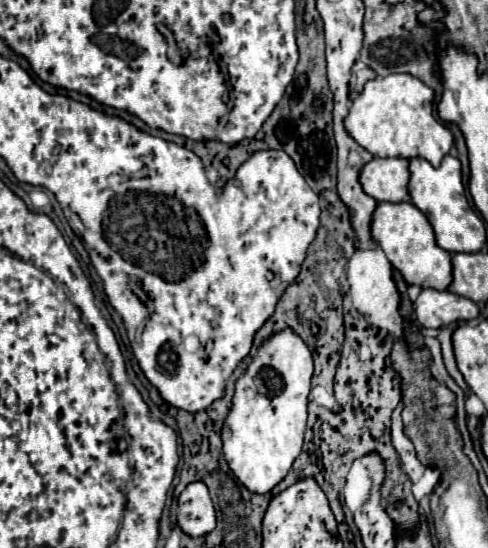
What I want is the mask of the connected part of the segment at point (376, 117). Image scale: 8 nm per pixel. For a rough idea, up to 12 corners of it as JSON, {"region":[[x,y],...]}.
{"region":[[416,76],[366,82],[344,124],[380,158],[438,168],[454,146]]}

